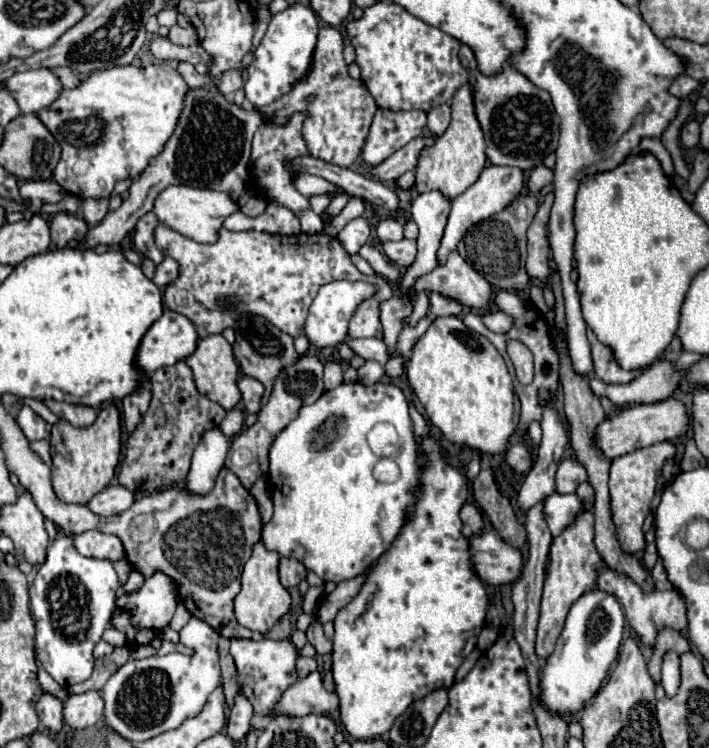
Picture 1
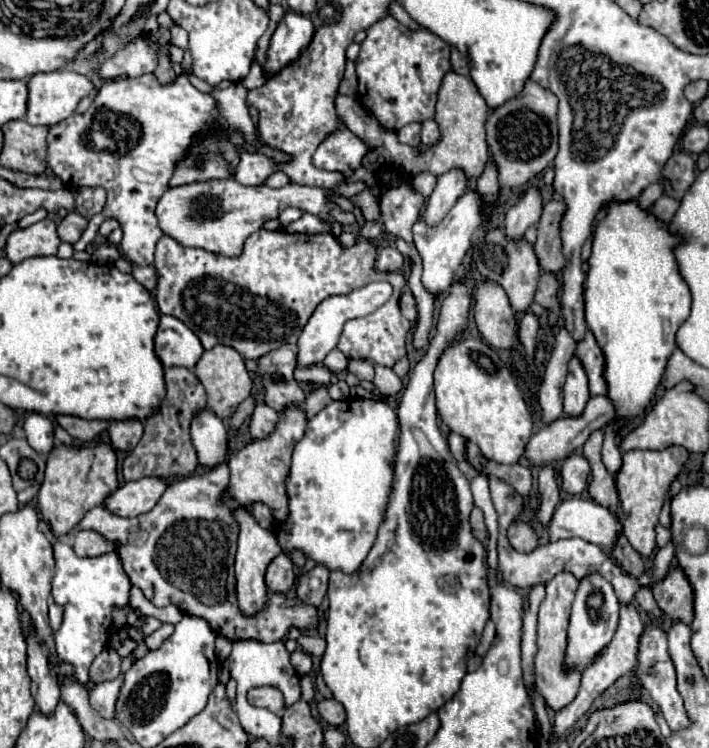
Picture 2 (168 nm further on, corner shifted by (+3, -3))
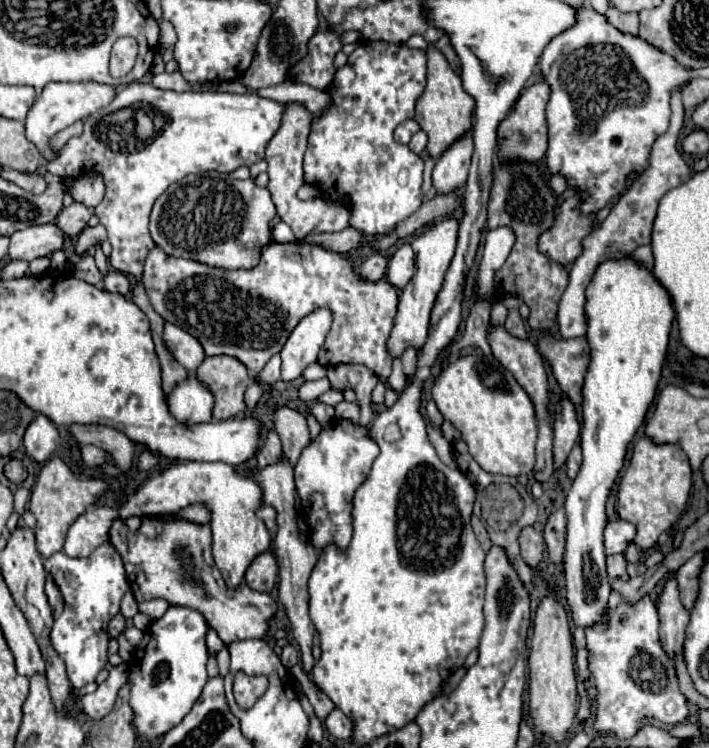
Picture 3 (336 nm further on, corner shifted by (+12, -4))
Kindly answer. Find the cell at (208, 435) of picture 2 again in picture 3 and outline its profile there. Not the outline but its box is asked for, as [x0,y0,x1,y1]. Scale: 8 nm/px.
[168,375,214,423]

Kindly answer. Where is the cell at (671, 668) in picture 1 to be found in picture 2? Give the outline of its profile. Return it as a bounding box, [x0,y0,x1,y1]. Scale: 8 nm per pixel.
[635,620,691,730]

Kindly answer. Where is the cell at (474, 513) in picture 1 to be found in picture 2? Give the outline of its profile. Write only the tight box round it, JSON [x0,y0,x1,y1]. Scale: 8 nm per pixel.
[471,508,487,542]

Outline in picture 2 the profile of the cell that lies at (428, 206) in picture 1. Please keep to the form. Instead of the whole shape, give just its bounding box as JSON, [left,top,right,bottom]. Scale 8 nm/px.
[423,168,469,226]

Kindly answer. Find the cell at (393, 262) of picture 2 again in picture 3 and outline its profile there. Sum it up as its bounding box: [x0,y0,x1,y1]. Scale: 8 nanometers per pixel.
[356,253,386,281]

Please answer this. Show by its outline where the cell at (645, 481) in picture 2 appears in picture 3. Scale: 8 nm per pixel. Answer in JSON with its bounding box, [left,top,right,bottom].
[616,437,692,551]

